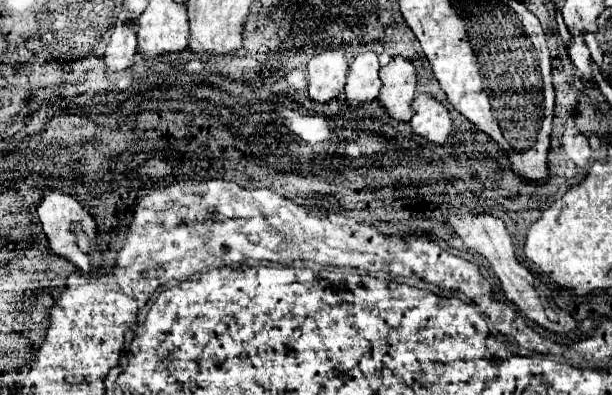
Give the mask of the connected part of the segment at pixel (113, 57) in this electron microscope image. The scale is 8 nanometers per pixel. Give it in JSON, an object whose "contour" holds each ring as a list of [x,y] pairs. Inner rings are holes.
{"contour":[[[118,19],[110,35],[110,45],[106,47],[106,65],[110,71],[122,71],[134,65],[136,55],[136,29],[132,21]]]}

